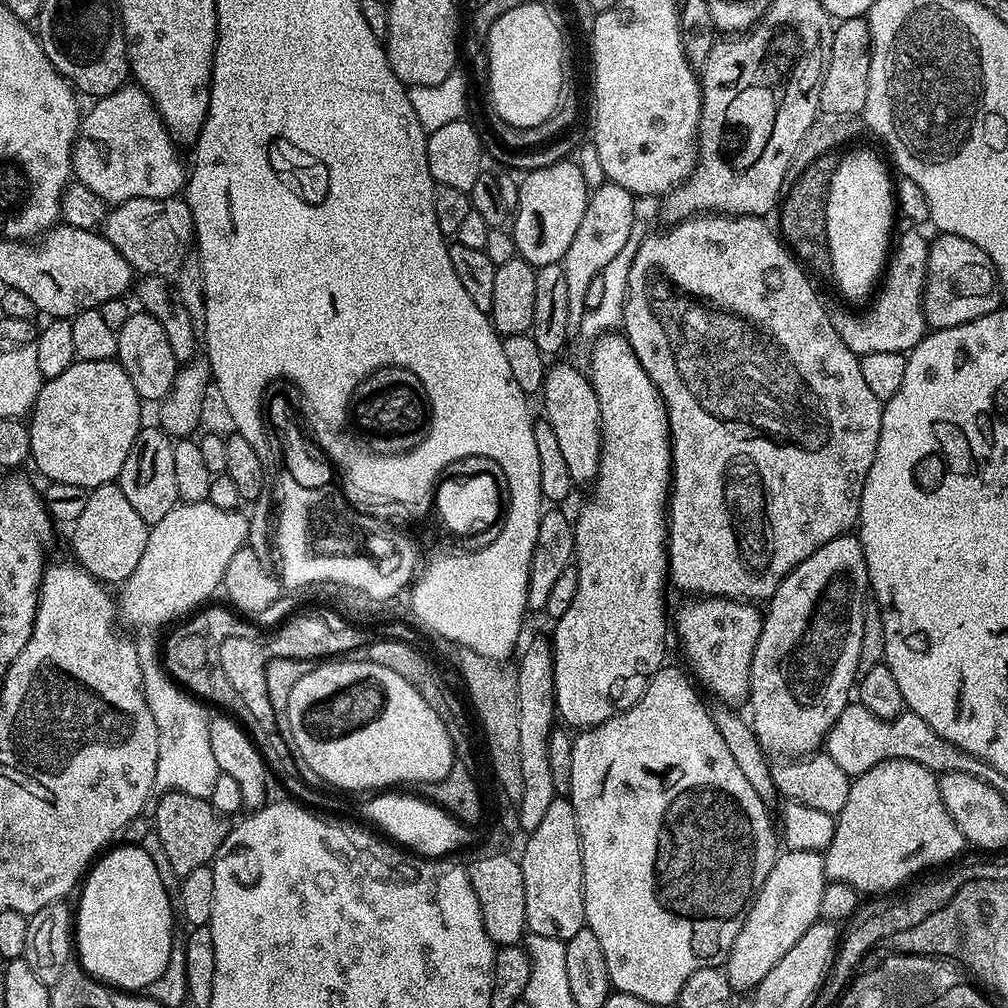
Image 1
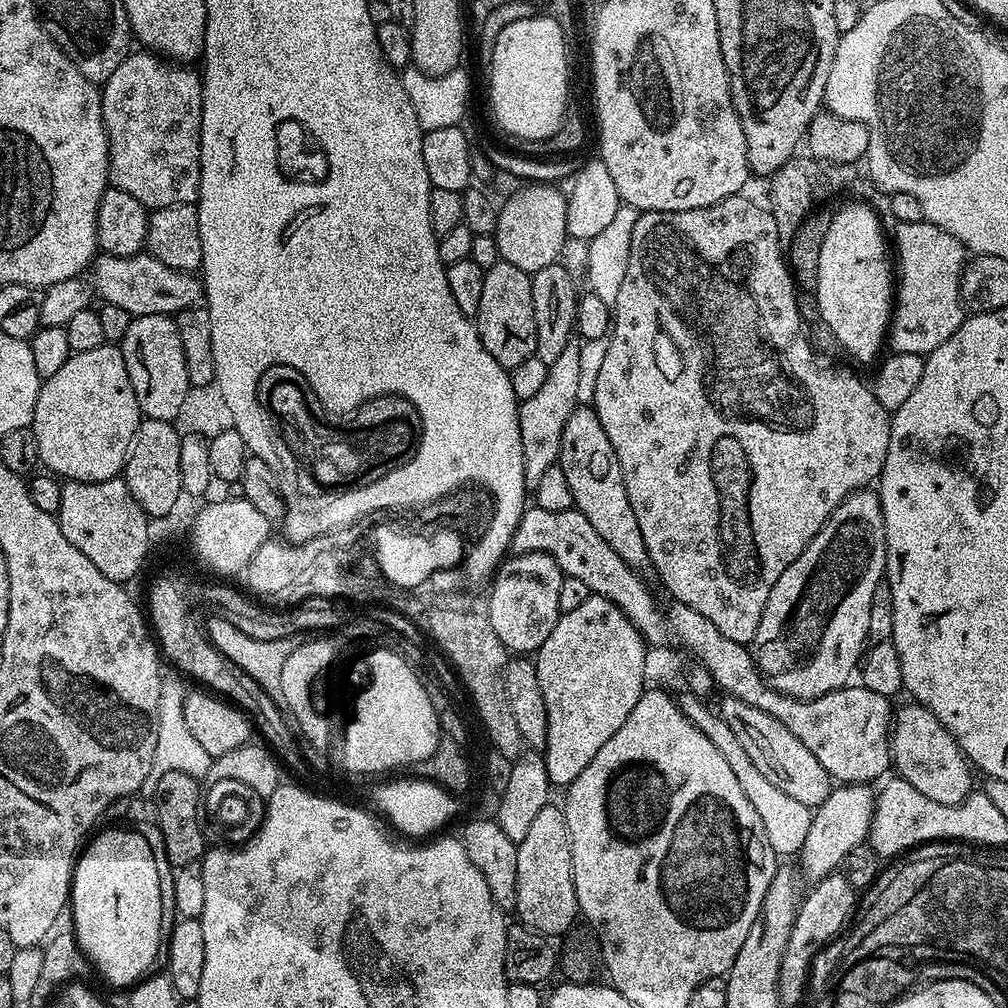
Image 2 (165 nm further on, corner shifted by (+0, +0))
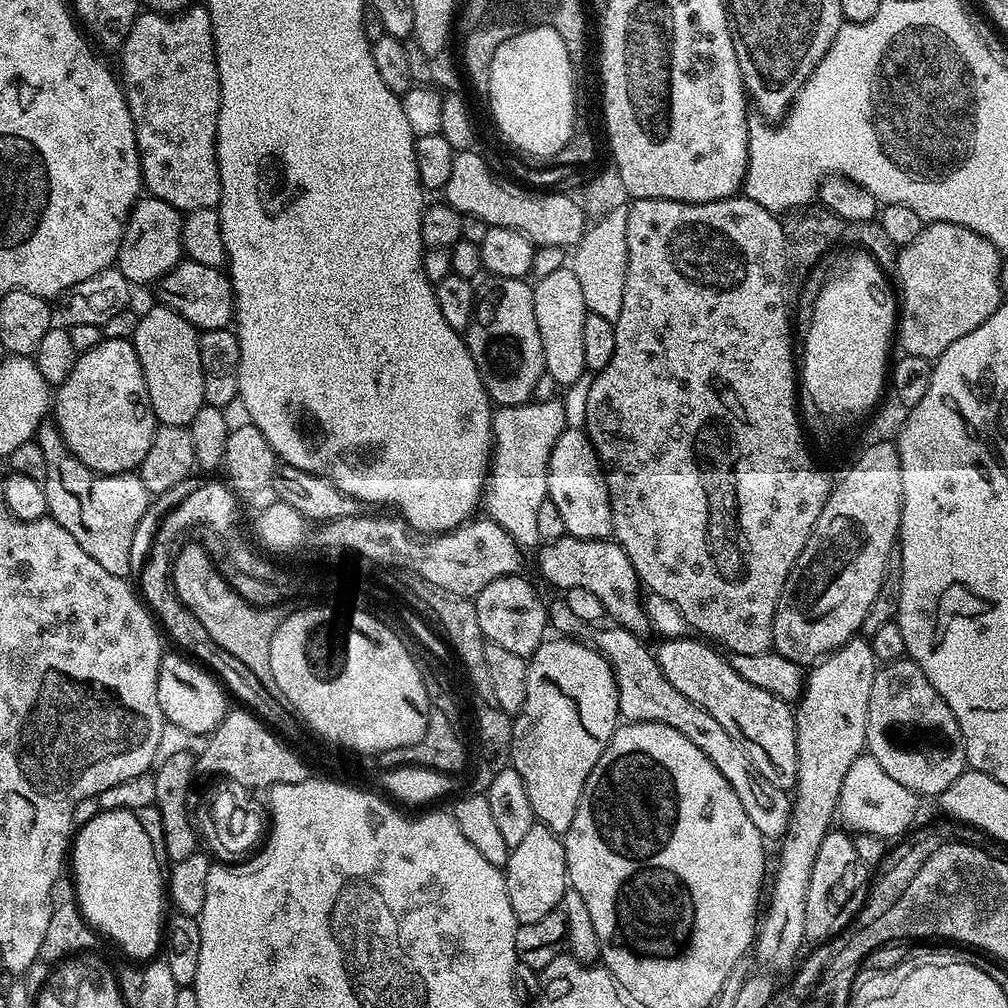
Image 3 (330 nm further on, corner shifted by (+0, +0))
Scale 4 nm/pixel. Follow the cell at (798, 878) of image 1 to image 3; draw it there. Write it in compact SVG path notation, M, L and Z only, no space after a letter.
M861 754L854 766L846 770L846 778L840 791L838 816L841 821L844 819L843 827L856 834L869 832L893 838L892 836L900 836L905 831L900 836L903 837L913 827L911 824L916 816L916 803L918 797L915 792L906 790L902 782L894 782L894 778L890 778L890 774L886 774L886 770L878 766L873 756Z

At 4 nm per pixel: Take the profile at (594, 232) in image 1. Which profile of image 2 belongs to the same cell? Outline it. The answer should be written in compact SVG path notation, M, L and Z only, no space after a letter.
M573 342L562 350L562 355L552 364L548 365L548 373L543 385L530 398L519 401L518 430L522 434L522 458L524 459L524 483L535 486L538 478L550 470L552 464L560 459L560 447L562 446L562 430L566 428L566 418L570 418L572 411L580 404L578 398L578 382L580 381L582 358L580 357L580 344Z

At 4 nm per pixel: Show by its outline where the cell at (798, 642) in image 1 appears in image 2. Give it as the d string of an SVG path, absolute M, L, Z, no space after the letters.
M872 490L850 494L838 510L830 514L806 550L782 570L782 578L774 582L774 590L770 590L770 598L766 598L766 610L762 610L762 622L758 622L750 651L768 685L799 700L813 700L845 687L851 676L853 679L868 644L870 602L874 599L874 590L885 579L885 562L884 519L879 495Z

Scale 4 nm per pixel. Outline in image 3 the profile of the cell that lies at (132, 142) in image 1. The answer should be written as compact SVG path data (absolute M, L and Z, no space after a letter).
M196 2L196 5L193 3L184 8L182 14L165 14L151 10L141 11L137 15L136 21L130 26L130 34L124 39L124 47L119 56L120 68L118 67L118 72L122 77L122 87L130 110L130 118L134 122L136 145L140 151L140 179L147 195L170 202L170 206L174 206L181 214L203 208L216 208L220 202L220 171L216 161L216 123L220 109L220 83L218 82L218 66L216 65L216 47L212 37L212 23L208 9L204 7L203 3Z

